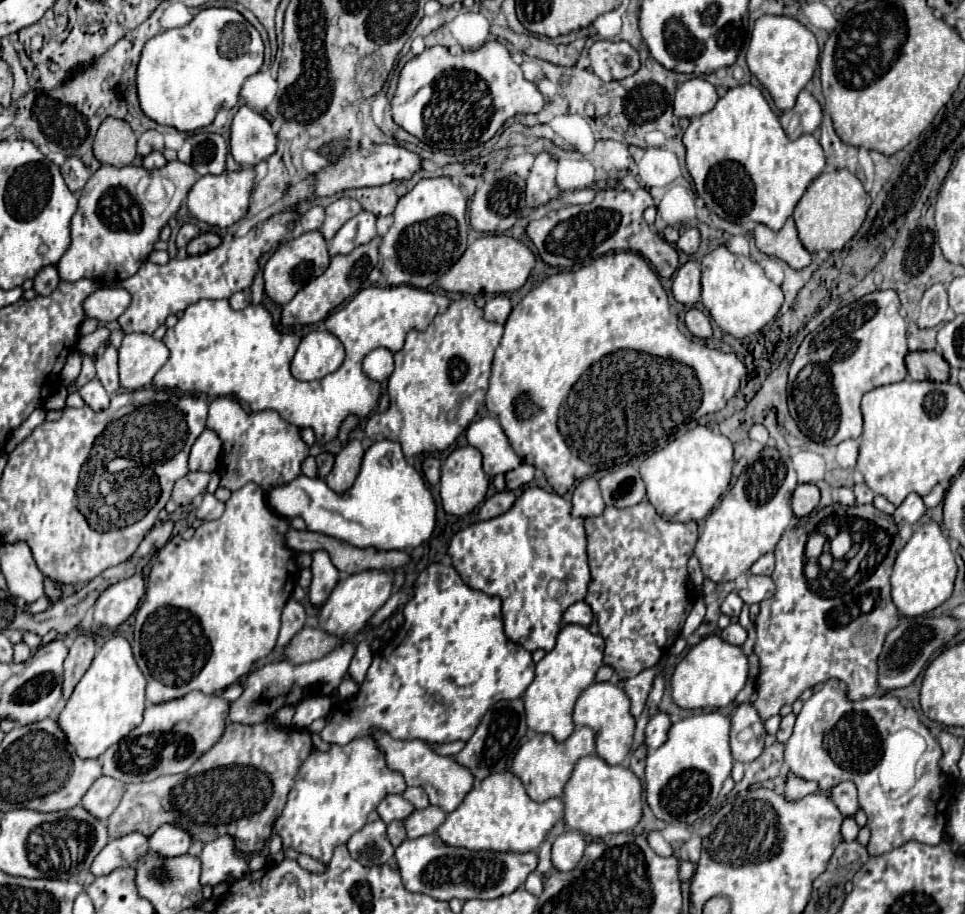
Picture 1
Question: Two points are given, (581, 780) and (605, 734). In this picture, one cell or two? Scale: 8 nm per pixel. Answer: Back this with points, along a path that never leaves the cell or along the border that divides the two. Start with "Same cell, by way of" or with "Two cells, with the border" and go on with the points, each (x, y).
Two cells, with the border (595, 753), (598, 756), (600, 756), (600, 758), (603, 758), (608, 764), (625, 764)

